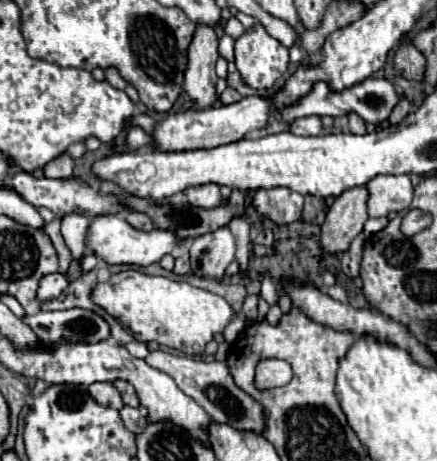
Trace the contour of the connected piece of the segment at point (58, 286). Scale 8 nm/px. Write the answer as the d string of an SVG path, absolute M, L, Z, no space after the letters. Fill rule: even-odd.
M60 273L46 275L46 277L42 277L42 281L40 281L40 285L38 285L36 299L38 299L38 301L50 301L50 299L56 299L66 287L68 287L66 275L60 275Z

